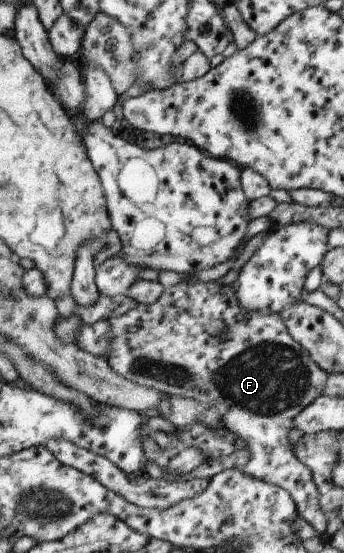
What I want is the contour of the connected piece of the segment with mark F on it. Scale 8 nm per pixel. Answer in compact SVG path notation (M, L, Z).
M219 280L163 287L154 303L137 304L126 313L106 320L109 346L104 358L115 373L136 385L155 389L164 397L190 397L212 409L219 415L219 421L241 439L242 447L248 447L250 455L240 471L286 490L295 503L296 517L322 535L327 519L317 502L319 493L312 483L310 470L294 457L292 447L287 446L286 433L292 429L300 410L322 395L321 389L328 374L290 337L277 313L250 312L244 315L234 302L234 291L230 284L222 285Z

